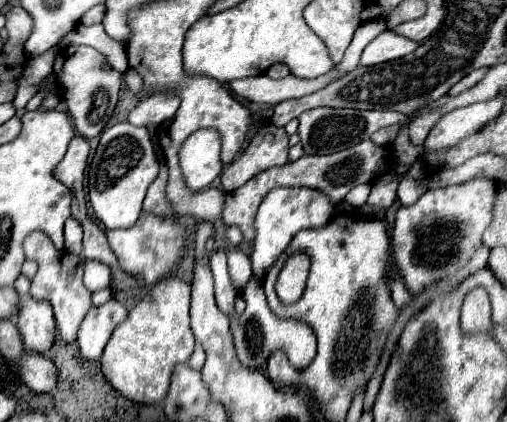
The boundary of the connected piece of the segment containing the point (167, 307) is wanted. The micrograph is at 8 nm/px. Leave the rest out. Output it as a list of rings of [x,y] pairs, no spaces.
[[[180,278],[158,282],[152,292],[132,308],[128,318],[112,332],[102,362],[106,380],[128,400],[156,404],[166,396],[170,374],[176,364],[188,362],[194,352],[194,334],[190,330],[190,284]]]

